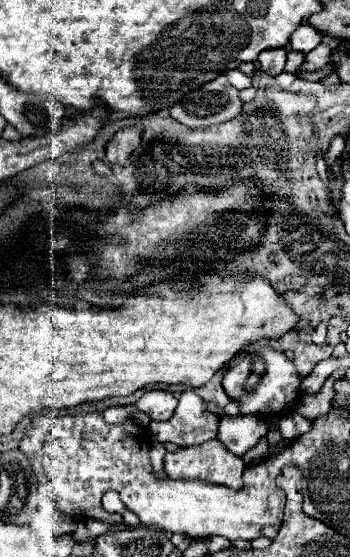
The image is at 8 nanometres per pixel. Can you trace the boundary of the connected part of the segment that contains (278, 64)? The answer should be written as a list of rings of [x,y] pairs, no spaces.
[[[275,48],[275,50],[265,50],[259,54],[259,64],[261,70],[267,72],[269,76],[279,76],[285,68],[285,60],[287,60],[287,52],[285,48]]]

